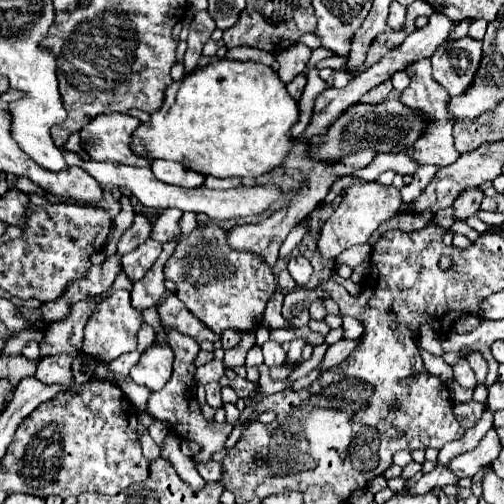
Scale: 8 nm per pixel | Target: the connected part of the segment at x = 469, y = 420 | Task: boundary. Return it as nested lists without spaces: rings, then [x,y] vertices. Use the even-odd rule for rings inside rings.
[[[477,401],[455,403],[455,407],[453,407],[455,419],[459,419],[459,425],[463,425],[463,429],[473,427],[479,421],[479,417],[481,417],[483,411],[485,411],[485,405],[483,403],[477,403]]]

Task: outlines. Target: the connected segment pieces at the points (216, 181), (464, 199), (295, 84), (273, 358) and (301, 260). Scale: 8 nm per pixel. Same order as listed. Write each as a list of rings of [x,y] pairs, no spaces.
[[[205,177],[205,183],[203,183],[203,185],[205,185],[205,187],[211,187],[211,189],[231,189],[231,187],[239,187],[242,185],[242,178]]]
[[[467,189],[465,193],[461,193],[459,199],[453,203],[455,221],[467,221],[469,217],[473,217],[479,211],[483,197],[485,195],[479,189]]]
[[[299,75],[299,77],[295,77],[289,85],[287,85],[287,91],[289,91],[289,95],[295,99],[295,101],[299,101],[301,99],[301,93],[303,93],[303,87],[305,87],[305,77],[303,75]]]
[[[269,339],[269,341],[263,343],[261,349],[263,349],[263,355],[265,355],[265,365],[267,367],[275,367],[275,365],[285,363],[285,351],[283,351],[283,347],[279,343]]]
[[[303,255],[293,257],[293,259],[289,261],[287,269],[289,269],[291,277],[297,281],[297,285],[299,285],[299,287],[305,287],[305,283],[309,281],[309,277],[311,277],[311,273],[313,273],[311,263],[309,263],[309,261],[307,261]]]

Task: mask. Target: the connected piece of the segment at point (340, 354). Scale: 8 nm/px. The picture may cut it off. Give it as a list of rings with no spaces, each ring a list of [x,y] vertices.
[[[341,339],[339,343],[331,345],[323,357],[323,363],[321,363],[321,369],[331,369],[333,365],[339,365],[341,361],[345,361],[349,357],[349,353],[359,345],[359,339]]]

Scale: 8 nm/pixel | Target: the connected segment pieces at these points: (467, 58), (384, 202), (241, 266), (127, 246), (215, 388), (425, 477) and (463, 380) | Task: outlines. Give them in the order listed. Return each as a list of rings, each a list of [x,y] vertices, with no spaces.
[[[463,37],[461,47],[433,55],[433,79],[443,85],[451,97],[465,93],[467,85],[475,79],[481,55],[481,41]]]
[[[371,181],[371,183],[359,183],[359,185],[351,185],[341,201],[341,205],[335,209],[335,213],[327,219],[327,223],[321,227],[321,237],[319,237],[319,253],[329,261],[335,259],[339,253],[343,253],[345,249],[353,247],[353,245],[361,245],[367,243],[367,239],[371,237],[371,233],[387,219],[391,219],[395,213],[399,213],[401,209],[401,193],[397,193],[397,189],[385,187],[379,181]]]
[[[215,223],[195,227],[189,235],[179,239],[175,253],[165,265],[165,277],[177,285],[175,295],[185,307],[215,333],[223,333],[225,329],[251,331],[253,327],[259,327],[263,309],[277,291],[273,271],[261,257],[231,249],[231,245],[227,245],[227,231]]]
[[[137,213],[133,225],[121,235],[119,245],[117,245],[117,253],[125,255],[127,251],[133,251],[139,243],[143,243],[149,237],[149,231],[151,231],[149,219],[143,213]]]
[[[213,381],[213,383],[207,383],[205,385],[205,393],[207,393],[207,403],[209,403],[209,407],[211,409],[219,409],[219,407],[223,407],[223,399],[221,399],[221,385],[217,383],[217,381]]]
[[[436,462],[433,471],[423,473],[415,486],[407,489],[407,495],[423,495],[423,493],[429,493],[431,489],[443,487],[443,485],[457,485],[457,477],[447,467]]]
[[[461,359],[459,363],[453,365],[453,379],[455,379],[459,385],[467,387],[467,389],[475,389],[475,387],[477,387],[475,373],[473,373],[473,369],[469,367],[469,363],[467,363],[465,359]]]

